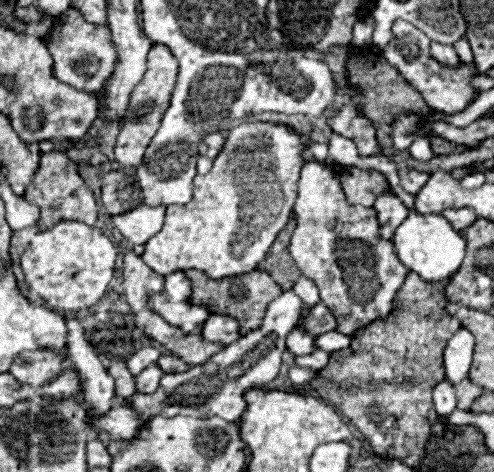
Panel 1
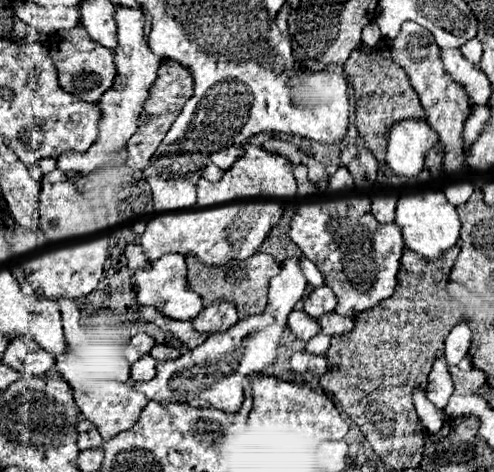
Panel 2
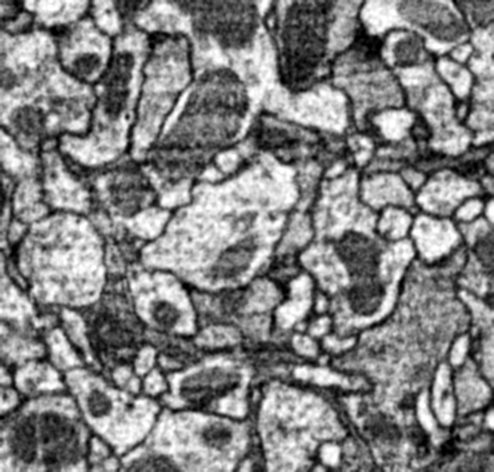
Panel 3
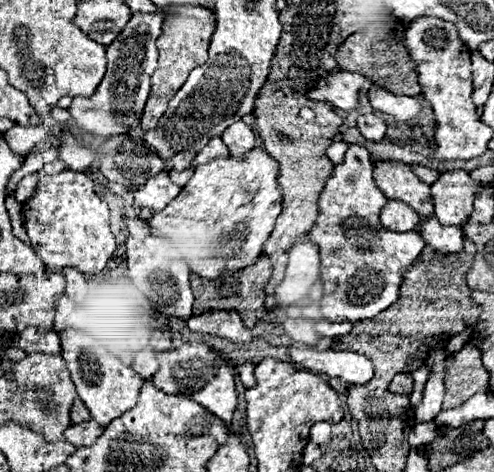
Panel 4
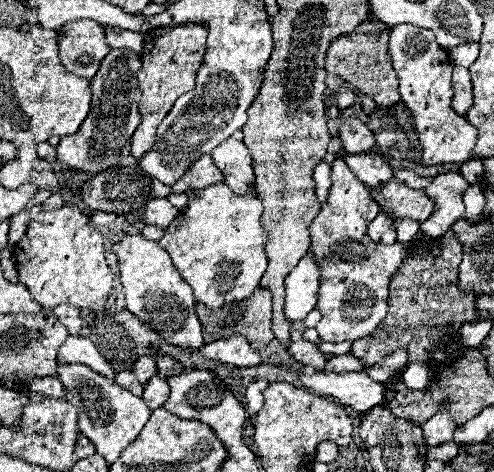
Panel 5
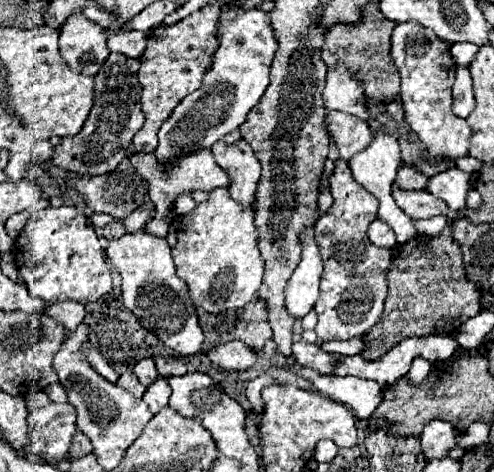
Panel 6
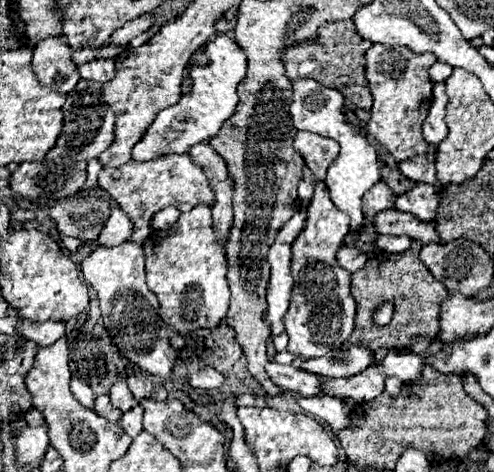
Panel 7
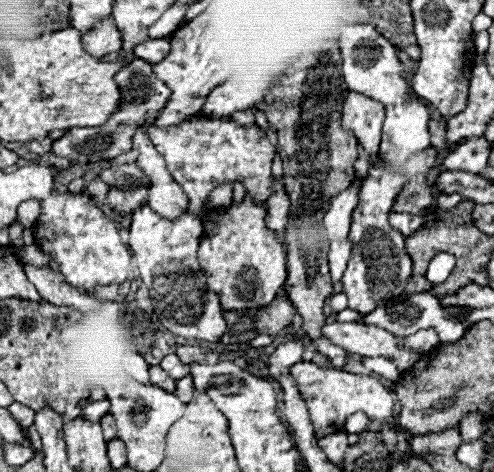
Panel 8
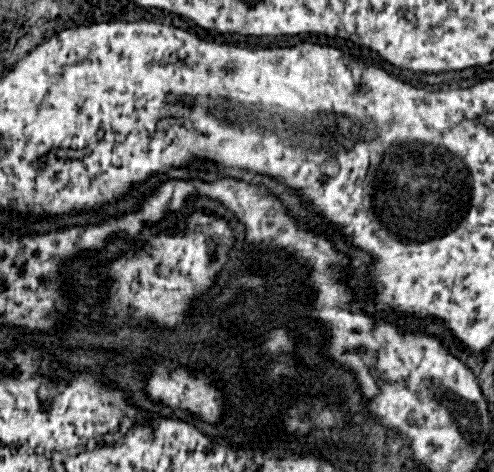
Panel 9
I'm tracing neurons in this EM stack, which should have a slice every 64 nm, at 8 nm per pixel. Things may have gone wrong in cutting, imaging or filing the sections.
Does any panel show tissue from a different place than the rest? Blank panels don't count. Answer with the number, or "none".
9

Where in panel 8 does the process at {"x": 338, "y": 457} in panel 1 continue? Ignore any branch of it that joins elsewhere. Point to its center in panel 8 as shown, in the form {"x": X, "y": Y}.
{"x": 354, "y": 425}

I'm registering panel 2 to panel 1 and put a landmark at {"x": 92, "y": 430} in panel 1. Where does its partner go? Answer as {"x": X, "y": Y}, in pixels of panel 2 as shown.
{"x": 85, "y": 415}

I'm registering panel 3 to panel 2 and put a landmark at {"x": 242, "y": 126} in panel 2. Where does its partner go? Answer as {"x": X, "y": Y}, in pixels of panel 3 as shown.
{"x": 238, "y": 120}

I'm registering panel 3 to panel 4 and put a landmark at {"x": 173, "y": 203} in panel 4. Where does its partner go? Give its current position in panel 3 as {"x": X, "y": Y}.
{"x": 168, "y": 228}

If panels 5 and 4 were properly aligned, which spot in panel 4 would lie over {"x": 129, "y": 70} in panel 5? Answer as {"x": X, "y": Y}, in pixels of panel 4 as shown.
{"x": 148, "y": 40}

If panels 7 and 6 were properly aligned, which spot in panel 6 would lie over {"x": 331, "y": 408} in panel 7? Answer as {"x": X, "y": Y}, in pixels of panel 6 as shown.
{"x": 357, "y": 390}

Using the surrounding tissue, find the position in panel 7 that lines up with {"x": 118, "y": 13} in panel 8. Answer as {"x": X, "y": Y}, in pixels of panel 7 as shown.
{"x": 72, "y": 35}

